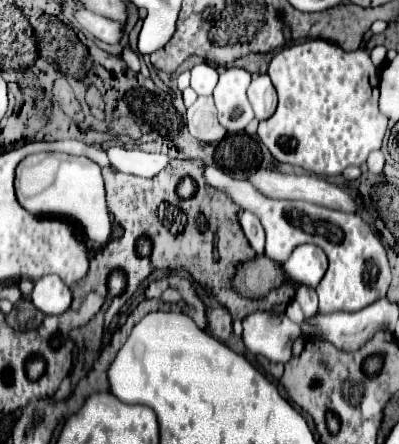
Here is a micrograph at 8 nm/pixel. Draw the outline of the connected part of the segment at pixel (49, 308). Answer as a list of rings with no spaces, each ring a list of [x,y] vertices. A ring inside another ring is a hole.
[[[57,275],[41,277],[33,283],[35,283],[35,287],[33,287],[31,301],[39,311],[43,311],[47,315],[59,315],[69,309],[71,291]]]

